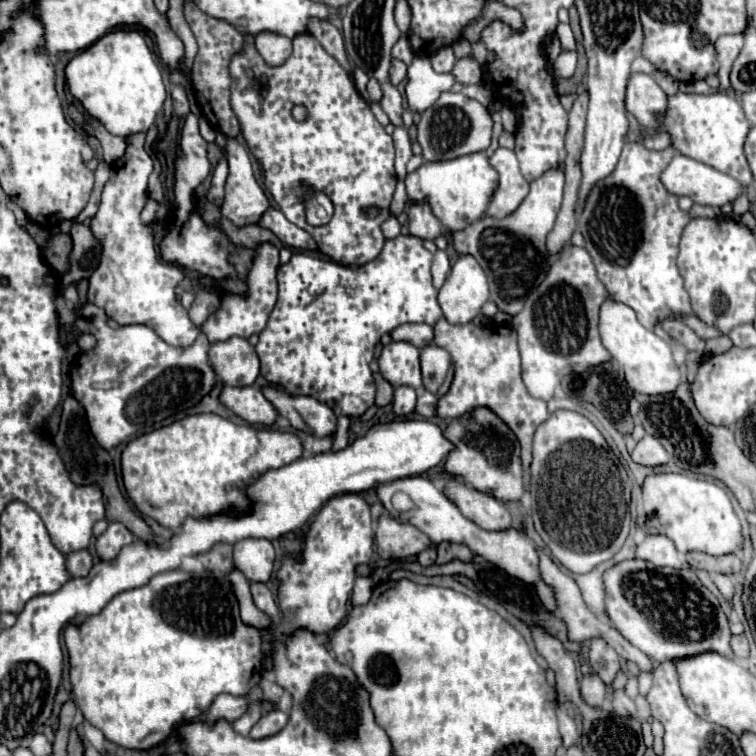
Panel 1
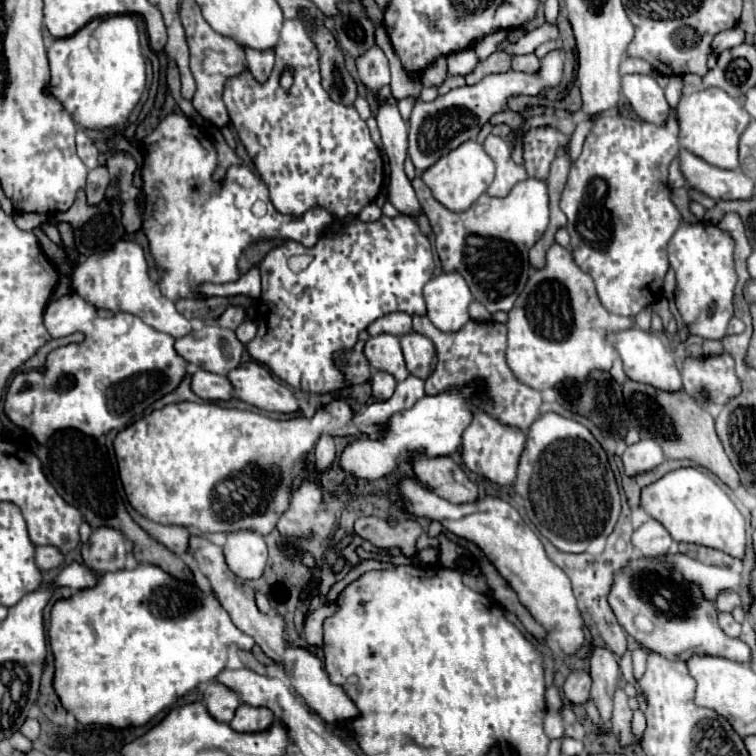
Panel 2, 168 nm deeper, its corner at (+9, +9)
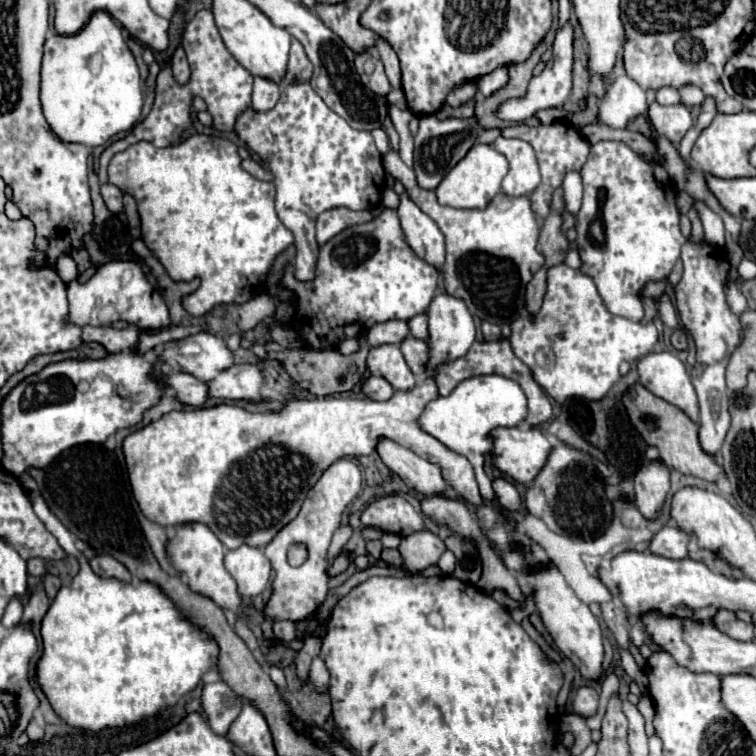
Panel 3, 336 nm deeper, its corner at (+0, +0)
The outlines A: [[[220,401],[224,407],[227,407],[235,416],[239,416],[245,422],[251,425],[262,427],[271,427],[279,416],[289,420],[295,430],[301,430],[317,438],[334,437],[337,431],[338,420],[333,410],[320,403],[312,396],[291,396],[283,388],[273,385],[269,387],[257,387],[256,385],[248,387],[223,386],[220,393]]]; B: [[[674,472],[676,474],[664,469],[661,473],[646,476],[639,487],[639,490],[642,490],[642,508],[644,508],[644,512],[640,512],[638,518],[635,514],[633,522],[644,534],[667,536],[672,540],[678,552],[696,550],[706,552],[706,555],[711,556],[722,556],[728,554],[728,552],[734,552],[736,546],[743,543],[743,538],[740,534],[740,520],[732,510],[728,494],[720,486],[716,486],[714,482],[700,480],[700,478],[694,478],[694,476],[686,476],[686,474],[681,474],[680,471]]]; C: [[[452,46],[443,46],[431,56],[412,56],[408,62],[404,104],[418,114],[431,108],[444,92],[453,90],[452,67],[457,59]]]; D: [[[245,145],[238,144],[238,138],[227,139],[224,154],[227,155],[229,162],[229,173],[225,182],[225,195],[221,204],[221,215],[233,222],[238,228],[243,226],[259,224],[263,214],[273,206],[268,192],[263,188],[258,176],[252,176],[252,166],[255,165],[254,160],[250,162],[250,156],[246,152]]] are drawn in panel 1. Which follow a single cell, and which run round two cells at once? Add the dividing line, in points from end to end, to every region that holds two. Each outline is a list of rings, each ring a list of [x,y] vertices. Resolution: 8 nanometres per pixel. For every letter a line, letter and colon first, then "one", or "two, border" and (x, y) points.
A: two, border (261, 388), (261, 392), (275, 407), (279, 415)
B: one
C: two, border (429, 56), (428, 60), (435, 71), (450, 73)
D: one

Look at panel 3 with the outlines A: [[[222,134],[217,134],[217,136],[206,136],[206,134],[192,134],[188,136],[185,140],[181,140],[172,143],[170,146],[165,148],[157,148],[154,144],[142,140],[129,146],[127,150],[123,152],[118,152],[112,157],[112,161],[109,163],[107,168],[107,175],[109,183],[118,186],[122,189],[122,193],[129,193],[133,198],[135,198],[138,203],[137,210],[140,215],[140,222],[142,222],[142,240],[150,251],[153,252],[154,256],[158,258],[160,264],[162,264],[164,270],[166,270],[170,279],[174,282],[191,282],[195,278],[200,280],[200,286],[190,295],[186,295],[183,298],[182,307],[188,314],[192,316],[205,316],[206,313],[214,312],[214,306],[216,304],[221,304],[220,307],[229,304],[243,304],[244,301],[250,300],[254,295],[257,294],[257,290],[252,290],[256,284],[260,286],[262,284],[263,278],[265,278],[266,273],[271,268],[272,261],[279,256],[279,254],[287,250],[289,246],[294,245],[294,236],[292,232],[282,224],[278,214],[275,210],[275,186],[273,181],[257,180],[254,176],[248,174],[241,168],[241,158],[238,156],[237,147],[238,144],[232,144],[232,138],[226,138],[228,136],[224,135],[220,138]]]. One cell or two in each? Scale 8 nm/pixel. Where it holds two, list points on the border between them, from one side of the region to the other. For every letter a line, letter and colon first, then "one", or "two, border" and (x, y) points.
A: one

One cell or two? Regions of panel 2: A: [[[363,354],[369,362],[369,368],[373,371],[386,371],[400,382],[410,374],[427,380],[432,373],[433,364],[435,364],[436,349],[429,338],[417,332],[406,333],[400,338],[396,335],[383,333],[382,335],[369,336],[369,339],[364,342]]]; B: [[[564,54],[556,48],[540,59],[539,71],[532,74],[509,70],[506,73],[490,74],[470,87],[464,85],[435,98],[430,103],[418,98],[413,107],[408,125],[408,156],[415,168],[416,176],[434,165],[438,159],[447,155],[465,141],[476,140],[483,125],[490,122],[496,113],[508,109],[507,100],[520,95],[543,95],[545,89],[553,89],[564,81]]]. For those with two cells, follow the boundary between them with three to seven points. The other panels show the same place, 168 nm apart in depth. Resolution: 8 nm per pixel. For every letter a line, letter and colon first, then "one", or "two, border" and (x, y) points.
A: two, border (400, 338), (400, 349), (409, 374)
B: one

